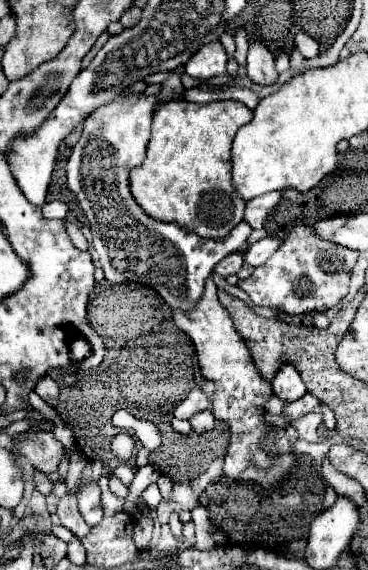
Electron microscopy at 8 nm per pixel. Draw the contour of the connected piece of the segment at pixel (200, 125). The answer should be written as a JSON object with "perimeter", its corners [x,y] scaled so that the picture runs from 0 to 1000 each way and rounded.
{"perimeter":[[[459,177],[416,202],[416,237],[389,289],[356,296],[351,332],[405,381],[481,391],[503,405],[552,398],[557,419],[611,419],[660,388],[660,349],[628,325],[628,247],[644,226],[677,216],[682,191],[649,177]]]}

